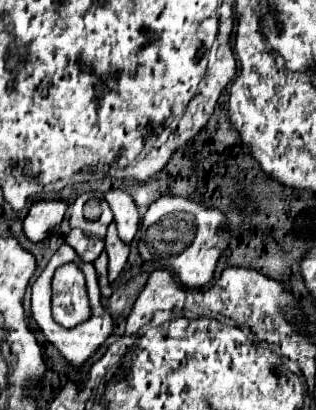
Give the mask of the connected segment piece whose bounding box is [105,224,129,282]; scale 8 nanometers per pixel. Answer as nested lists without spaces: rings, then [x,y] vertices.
[[[115,224],[109,226],[107,236],[105,236],[105,250],[109,254],[109,282],[113,282],[125,268],[127,256],[129,256],[129,246],[125,246],[119,236]]]

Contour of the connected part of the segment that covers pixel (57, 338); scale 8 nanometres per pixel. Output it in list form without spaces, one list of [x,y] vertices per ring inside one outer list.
[[[63,244],[55,254],[53,254],[53,258],[49,260],[49,262],[53,262],[53,260],[73,260],[73,262],[77,262],[77,266],[81,268],[81,272],[85,274],[85,278],[87,278],[87,292],[89,292],[89,302],[91,302],[91,310],[93,310],[93,314],[91,314],[91,320],[87,320],[87,324],[83,324],[83,326],[79,326],[79,328],[73,328],[73,330],[65,330],[63,326],[59,326],[59,324],[55,324],[55,320],[53,320],[53,316],[51,316],[51,302],[49,302],[49,294],[41,294],[41,290],[47,290],[49,286],[51,286],[51,276],[53,276],[53,270],[43,270],[41,272],[41,276],[33,282],[33,296],[31,296],[31,302],[33,302],[33,316],[35,316],[35,322],[37,322],[37,326],[39,326],[39,330],[45,334],[45,338],[47,338],[47,342],[51,344],[51,346],[55,346],[57,350],[59,350],[59,354],[65,358],[65,362],[67,362],[67,366],[75,372],[75,374],[79,374],[81,372],[81,368],[85,366],[85,362],[105,344],[105,340],[113,334],[113,320],[111,320],[111,316],[109,316],[109,312],[103,308],[103,304],[101,304],[101,292],[99,292],[99,284],[97,284],[97,274],[95,274],[95,268],[93,268],[93,264],[89,264],[89,262],[83,262],[79,256],[77,256],[77,252],[69,246],[69,244]]]

